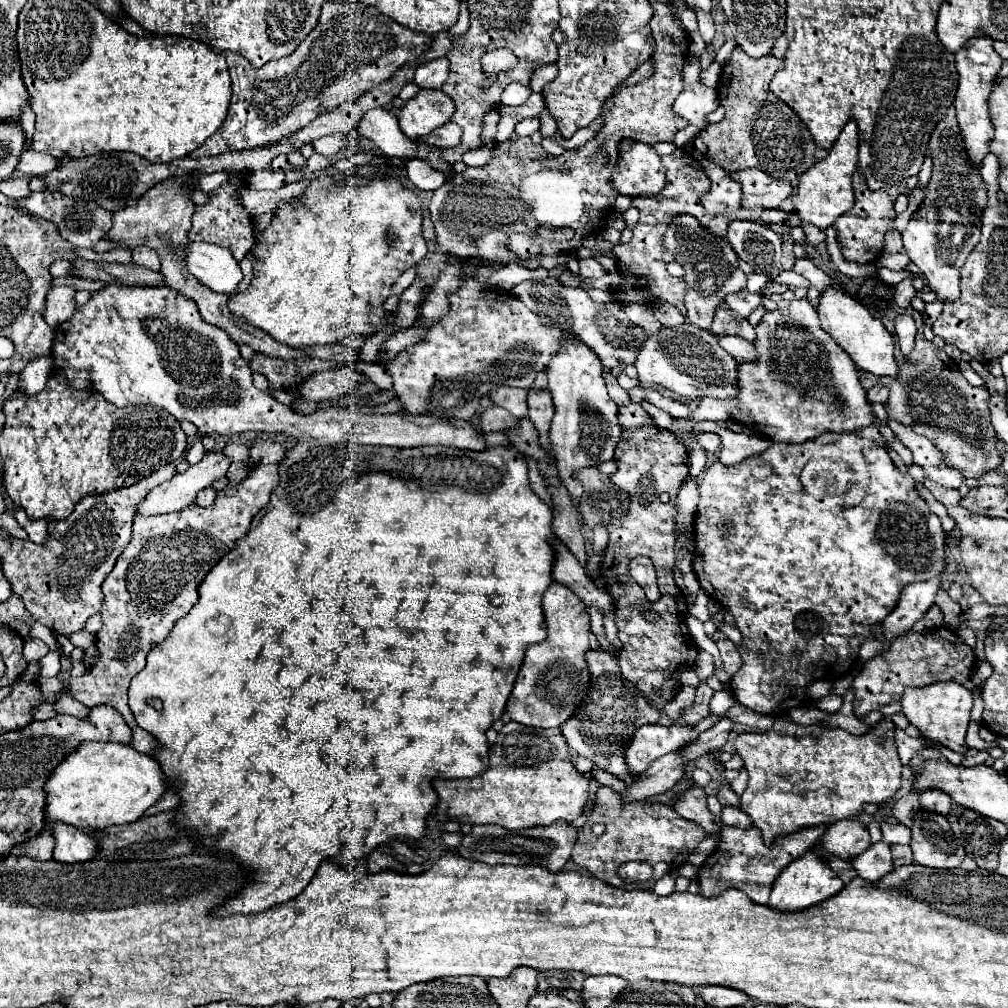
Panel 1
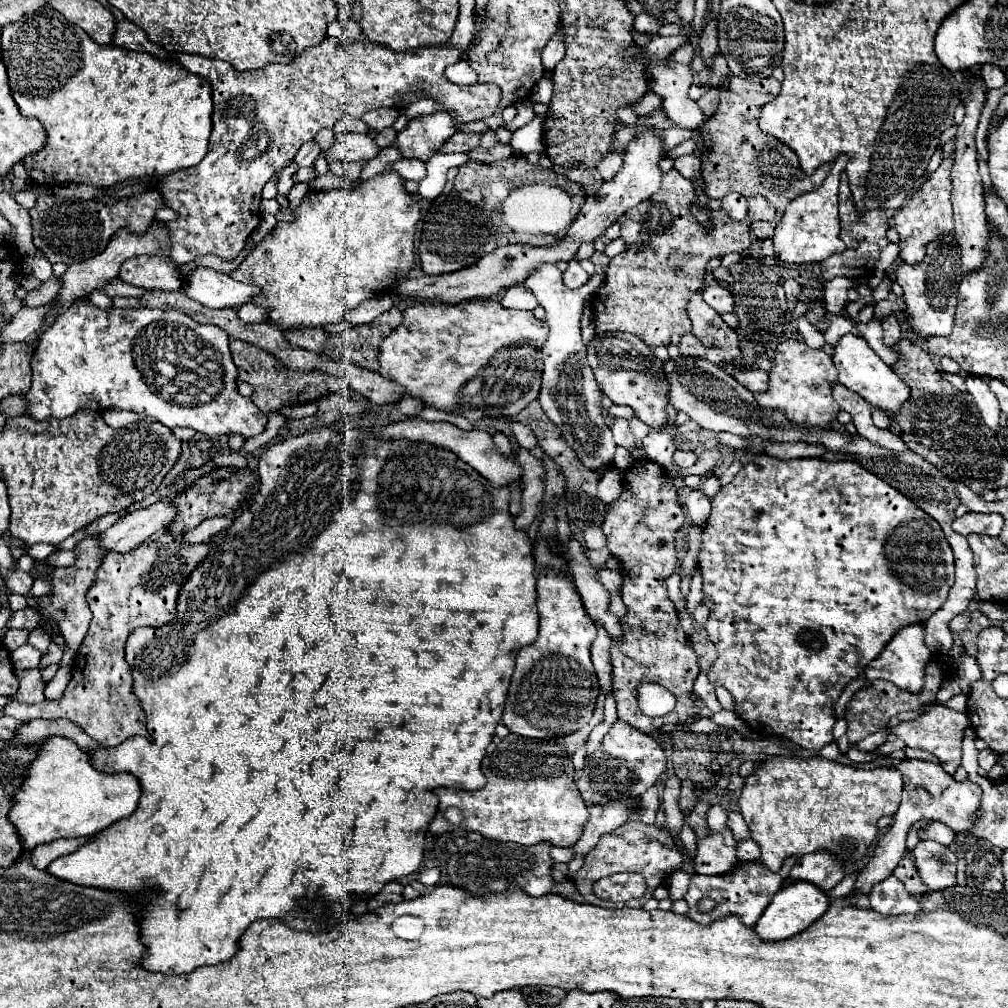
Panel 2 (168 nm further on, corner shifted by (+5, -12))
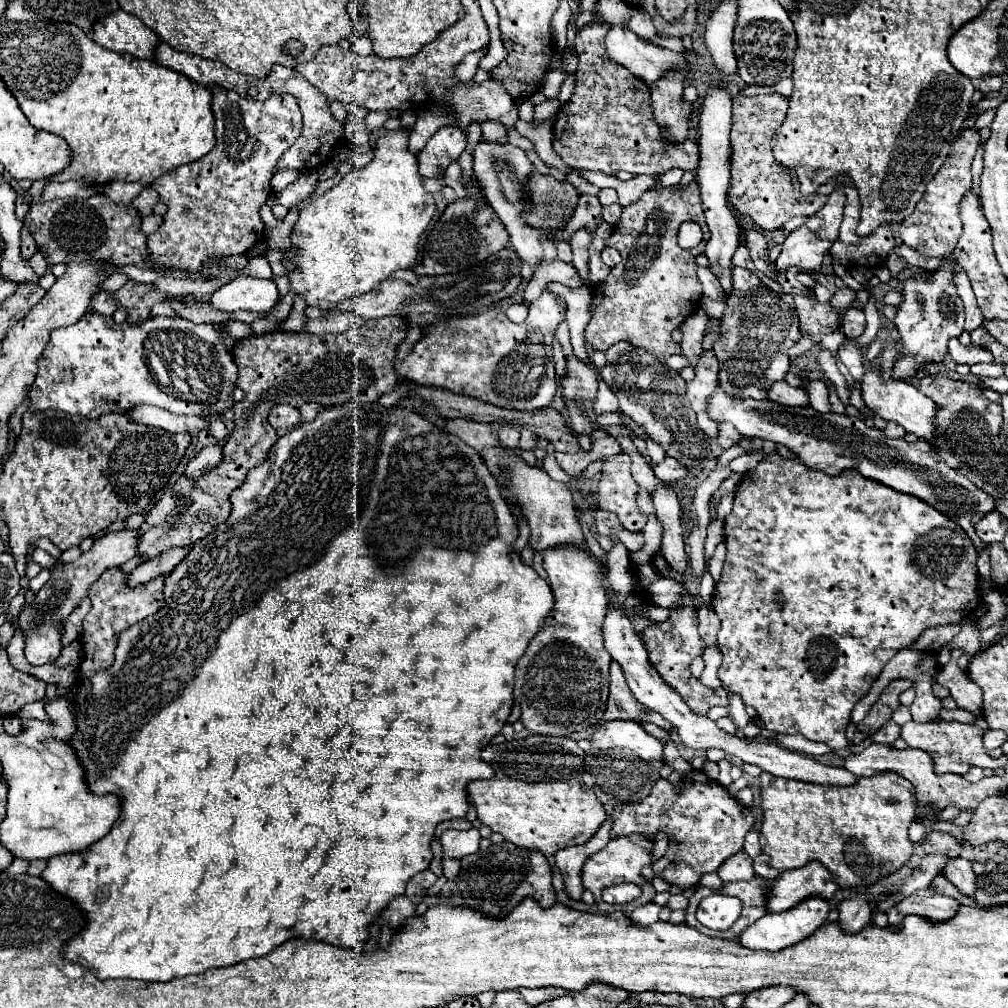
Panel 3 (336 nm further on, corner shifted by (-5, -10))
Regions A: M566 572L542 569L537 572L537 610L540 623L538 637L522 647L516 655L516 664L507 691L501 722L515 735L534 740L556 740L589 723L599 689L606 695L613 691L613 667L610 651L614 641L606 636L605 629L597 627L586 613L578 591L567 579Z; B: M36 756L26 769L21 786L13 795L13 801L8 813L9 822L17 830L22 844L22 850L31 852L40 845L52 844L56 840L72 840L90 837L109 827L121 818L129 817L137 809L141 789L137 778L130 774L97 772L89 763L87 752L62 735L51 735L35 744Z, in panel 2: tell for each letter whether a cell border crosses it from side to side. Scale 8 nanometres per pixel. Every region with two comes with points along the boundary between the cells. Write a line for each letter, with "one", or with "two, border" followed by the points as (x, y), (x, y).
A: two, border (598, 627), (590, 649), (590, 659), (596, 674), (597, 684), (600, 688)
B: one

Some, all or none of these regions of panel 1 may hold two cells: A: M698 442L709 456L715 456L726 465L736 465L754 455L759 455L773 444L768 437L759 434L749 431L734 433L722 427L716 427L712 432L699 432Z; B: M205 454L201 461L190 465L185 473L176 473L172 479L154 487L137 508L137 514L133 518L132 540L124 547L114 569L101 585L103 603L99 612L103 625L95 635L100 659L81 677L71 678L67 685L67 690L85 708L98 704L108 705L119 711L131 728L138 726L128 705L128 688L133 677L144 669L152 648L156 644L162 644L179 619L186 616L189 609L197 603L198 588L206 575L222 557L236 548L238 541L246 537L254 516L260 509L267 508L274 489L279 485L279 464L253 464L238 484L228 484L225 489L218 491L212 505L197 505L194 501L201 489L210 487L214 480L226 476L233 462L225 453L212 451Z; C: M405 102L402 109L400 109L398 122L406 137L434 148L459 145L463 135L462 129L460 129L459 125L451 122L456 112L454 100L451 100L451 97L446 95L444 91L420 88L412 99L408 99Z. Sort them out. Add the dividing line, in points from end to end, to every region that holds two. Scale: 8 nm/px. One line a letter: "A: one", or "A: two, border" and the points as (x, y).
A: two, border (712, 432), (715, 432), (721, 439), (721, 445), (715, 456)
B: two, border (195, 502), (172, 512), (147, 515), (137, 513)
C: two, border (450, 122), (448, 121), (437, 126), (417, 139)

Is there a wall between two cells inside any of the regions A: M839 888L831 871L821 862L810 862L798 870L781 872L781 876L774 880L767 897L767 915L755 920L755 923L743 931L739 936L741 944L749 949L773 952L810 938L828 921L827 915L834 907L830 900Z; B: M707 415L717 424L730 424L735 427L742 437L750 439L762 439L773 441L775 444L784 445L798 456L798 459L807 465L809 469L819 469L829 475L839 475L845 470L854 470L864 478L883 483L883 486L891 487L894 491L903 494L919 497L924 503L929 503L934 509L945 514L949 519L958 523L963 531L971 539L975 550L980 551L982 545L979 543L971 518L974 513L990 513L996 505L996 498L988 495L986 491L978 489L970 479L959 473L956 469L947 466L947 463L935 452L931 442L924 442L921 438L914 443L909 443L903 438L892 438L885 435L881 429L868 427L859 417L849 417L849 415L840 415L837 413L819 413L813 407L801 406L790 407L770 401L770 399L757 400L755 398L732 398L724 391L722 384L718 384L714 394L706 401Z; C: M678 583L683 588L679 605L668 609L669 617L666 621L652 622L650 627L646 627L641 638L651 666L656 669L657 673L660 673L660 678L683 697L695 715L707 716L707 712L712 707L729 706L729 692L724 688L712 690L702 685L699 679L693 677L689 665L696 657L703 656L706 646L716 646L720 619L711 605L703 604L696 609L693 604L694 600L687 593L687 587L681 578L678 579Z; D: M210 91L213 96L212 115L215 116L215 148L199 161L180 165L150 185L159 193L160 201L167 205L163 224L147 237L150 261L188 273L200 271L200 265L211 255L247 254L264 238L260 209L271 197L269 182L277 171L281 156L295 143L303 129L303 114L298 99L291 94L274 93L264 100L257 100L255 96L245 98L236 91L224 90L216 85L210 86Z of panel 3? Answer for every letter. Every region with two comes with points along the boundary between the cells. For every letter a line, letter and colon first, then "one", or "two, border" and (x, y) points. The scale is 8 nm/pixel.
A: two, border (829, 900), (818, 895), (811, 895), (803, 898), (788, 909), (768, 912)
B: one
C: two, border (696, 609), (698, 635), (706, 645)
D: one

